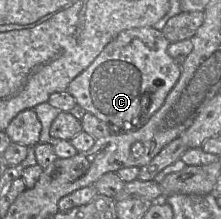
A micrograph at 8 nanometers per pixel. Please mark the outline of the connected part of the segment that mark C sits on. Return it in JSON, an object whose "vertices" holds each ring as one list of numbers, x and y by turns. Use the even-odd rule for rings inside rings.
{"vertices":[[154,27,120,32,68,86,77,104,95,115,114,134,135,131,161,108,179,80,182,66,168,53,170,42]]}

